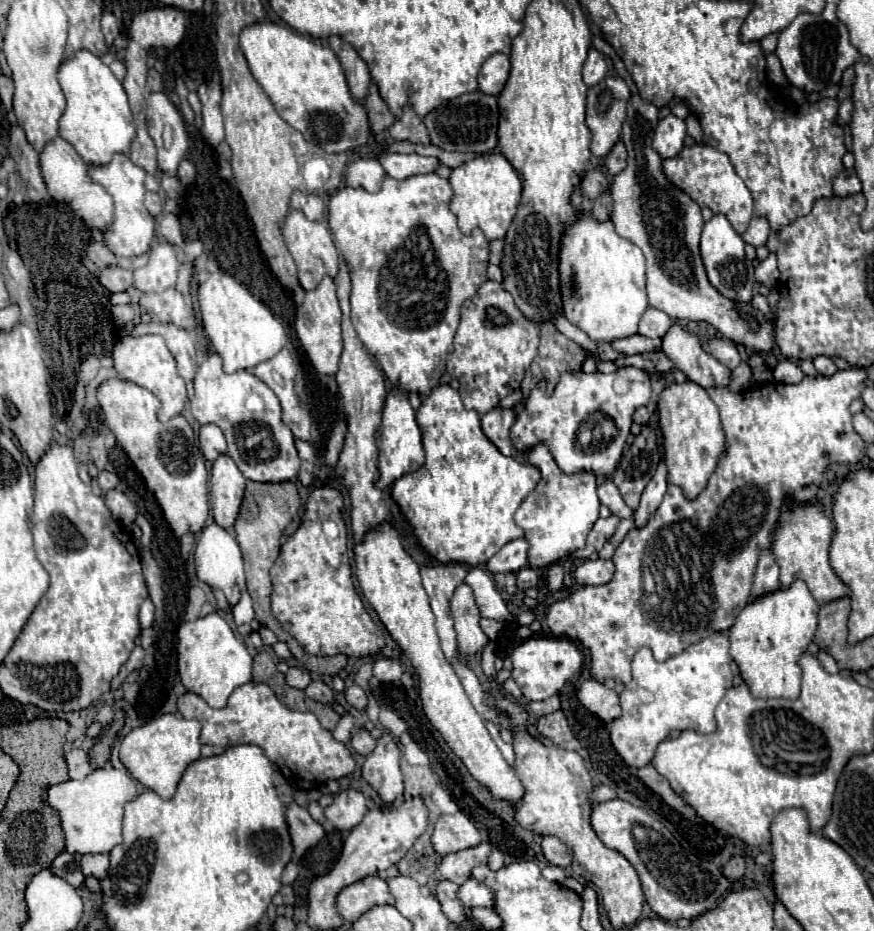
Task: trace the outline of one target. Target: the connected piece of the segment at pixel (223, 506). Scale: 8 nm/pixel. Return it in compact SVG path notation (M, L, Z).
M229 455L217 457L211 469L211 509L215 523L221 525L223 529L231 529L239 505L243 501L243 491L245 491L245 477L239 471L239 467L233 463Z

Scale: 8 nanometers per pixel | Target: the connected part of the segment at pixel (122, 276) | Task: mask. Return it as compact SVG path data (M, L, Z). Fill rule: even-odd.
M109 267L101 271L99 277L101 285L105 289L109 289L111 293L123 293L123 291L131 291L133 287L133 271L129 269L119 269L119 267Z

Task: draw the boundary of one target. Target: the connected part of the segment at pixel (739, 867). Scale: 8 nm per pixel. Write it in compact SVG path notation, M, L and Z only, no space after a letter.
M733 857L733 859L723 867L723 873L725 873L725 877L729 877L731 883L739 881L739 879L745 875L745 861L743 861L743 857Z

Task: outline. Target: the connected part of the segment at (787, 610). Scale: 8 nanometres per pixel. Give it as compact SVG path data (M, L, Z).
M793 581L787 589L775 589L771 593L765 593L761 597L751 599L745 609L737 615L737 621L729 629L729 641L731 641L731 657L739 665L743 681L751 687L755 697L787 697L797 699L799 685L801 685L801 669L797 665L799 657L807 649L807 645L813 641L813 633L817 629L817 611L819 601L813 599L809 593L805 581Z

